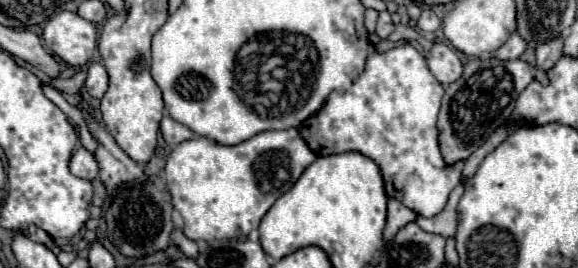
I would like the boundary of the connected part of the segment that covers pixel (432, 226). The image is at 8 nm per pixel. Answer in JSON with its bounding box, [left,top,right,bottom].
[417,185,463,237]

